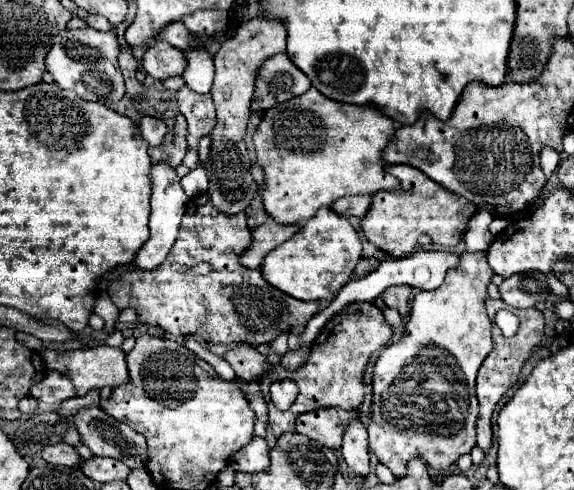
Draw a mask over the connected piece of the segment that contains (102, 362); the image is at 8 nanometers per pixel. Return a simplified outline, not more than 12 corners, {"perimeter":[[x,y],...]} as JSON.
{"perimeter":[[121,348],[41,352],[59,370],[77,396],[91,388],[127,384]]}

